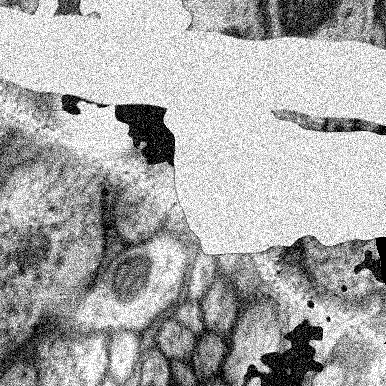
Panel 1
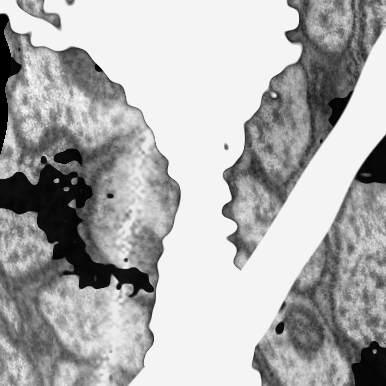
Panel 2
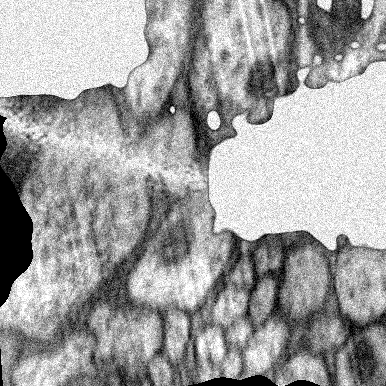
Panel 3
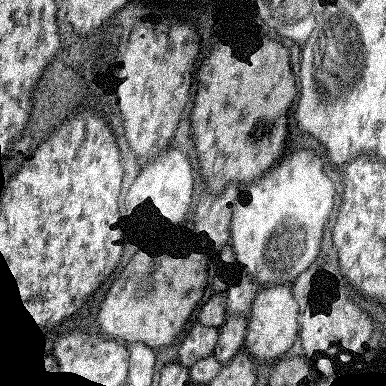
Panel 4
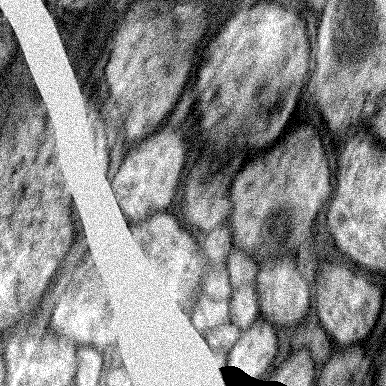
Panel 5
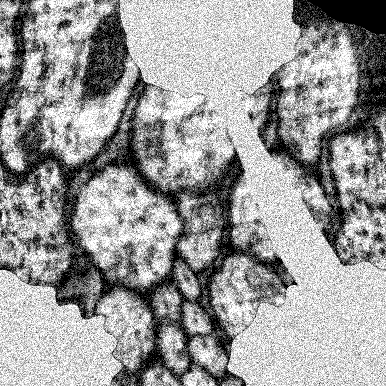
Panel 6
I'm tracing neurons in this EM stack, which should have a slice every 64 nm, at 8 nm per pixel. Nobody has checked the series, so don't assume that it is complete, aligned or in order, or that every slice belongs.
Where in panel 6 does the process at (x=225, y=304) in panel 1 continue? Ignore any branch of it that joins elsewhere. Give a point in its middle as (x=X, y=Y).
(x=165, y=298)

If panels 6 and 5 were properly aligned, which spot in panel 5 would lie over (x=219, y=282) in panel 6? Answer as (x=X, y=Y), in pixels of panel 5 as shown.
(x=182, y=240)

